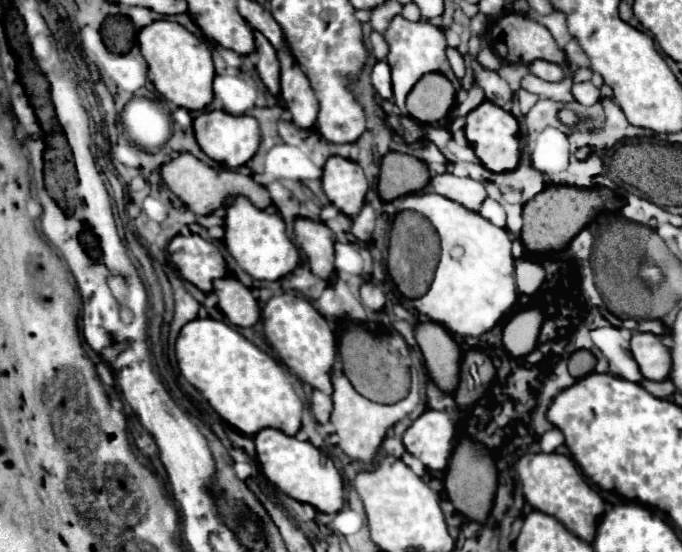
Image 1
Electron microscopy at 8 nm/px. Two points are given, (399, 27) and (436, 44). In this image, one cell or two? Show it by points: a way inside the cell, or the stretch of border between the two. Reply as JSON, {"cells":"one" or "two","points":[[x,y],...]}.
{"cells":"one","points":[[418,30]]}

